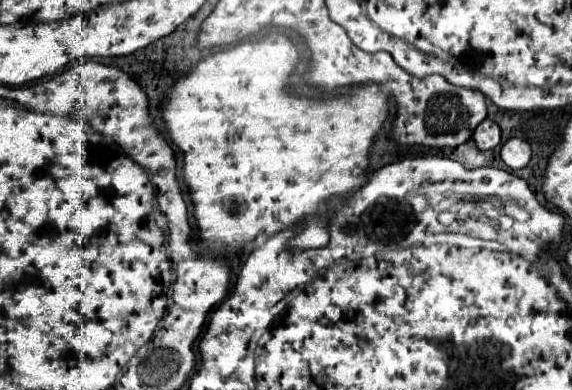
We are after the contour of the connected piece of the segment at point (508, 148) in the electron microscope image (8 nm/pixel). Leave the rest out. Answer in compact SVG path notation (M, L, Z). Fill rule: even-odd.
M511 137L501 147L501 159L509 169L523 169L531 159L531 147L529 147L529 143L525 139Z

